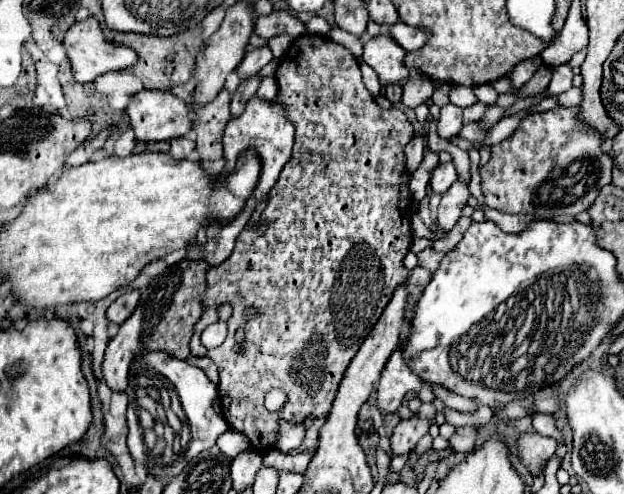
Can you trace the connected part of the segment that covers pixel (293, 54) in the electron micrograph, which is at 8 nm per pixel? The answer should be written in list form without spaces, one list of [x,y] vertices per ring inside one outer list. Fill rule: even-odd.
[[[300,35],[292,41],[292,49],[288,49],[278,65],[276,83],[276,101],[288,107],[290,121],[296,127],[294,155],[284,165],[278,183],[270,191],[268,207],[260,217],[260,221],[268,223],[266,231],[258,233],[256,227],[242,231],[226,263],[208,271],[204,299],[208,301],[208,311],[204,311],[194,327],[190,341],[192,355],[210,357],[218,365],[218,393],[226,421],[230,427],[246,433],[252,447],[258,451],[274,445],[278,419],[302,423],[310,415],[316,419],[328,415],[342,375],[362,339],[380,319],[396,285],[408,279],[410,271],[402,265],[402,259],[412,243],[412,193],[404,147],[414,137],[414,125],[406,113],[396,107],[378,107],[372,93],[362,83],[356,57],[344,45],[322,35]],[[216,303],[230,303],[234,311],[228,319],[226,341],[216,349],[206,349],[200,343],[200,333],[216,323]],[[248,305],[256,305],[260,317],[244,321],[244,309]],[[240,327],[244,327],[244,353],[236,353],[236,329]],[[270,389],[282,389],[286,393],[288,399],[282,411],[270,413],[264,407],[264,397]]]

